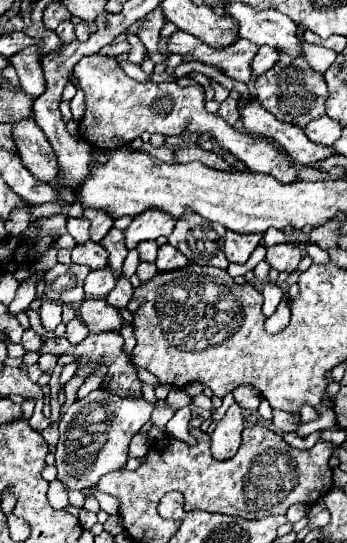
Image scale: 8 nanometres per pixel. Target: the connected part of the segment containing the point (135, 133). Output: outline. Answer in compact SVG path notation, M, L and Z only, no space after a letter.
M100 54L86 56L74 66L78 88L84 90L86 110L80 120L80 138L98 148L120 148L130 144L144 132L160 132L164 136L178 136L182 130L206 134L210 132L220 146L240 158L252 172L270 174L280 182L292 182L298 178L296 170L288 164L288 156L280 152L270 140L254 138L244 132L236 132L222 118L206 112L204 90L198 84L178 86L176 82L136 82L124 74L114 58Z

